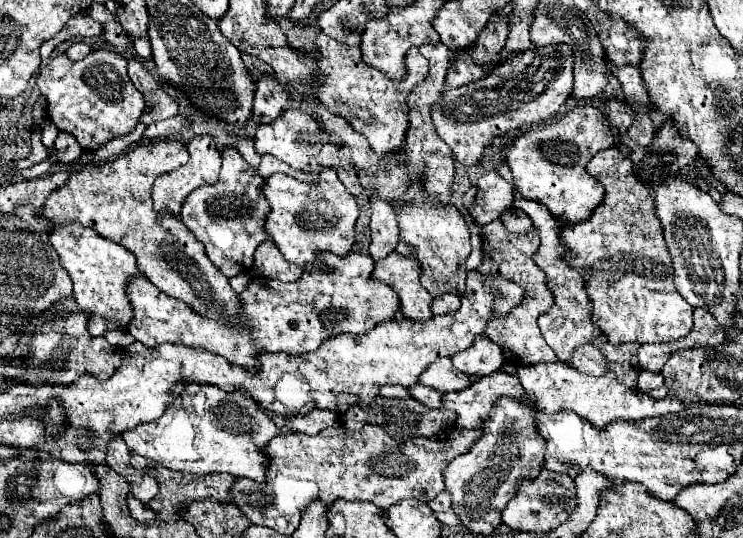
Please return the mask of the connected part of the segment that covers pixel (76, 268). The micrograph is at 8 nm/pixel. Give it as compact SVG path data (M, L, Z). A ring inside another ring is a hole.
M70 222L70 224L52 224L50 242L60 256L62 268L70 274L74 284L74 298L82 312L90 314L88 332L92 336L102 336L108 330L126 328L132 318L132 306L126 298L126 284L132 274L138 274L134 256L118 246L116 242L98 236L94 230Z

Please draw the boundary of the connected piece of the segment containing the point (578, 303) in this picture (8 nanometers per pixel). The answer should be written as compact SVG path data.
M516 196L514 206L524 210L534 226L540 230L540 248L534 254L534 262L538 264L538 268L542 268L542 272L548 276L548 288L554 294L554 306L538 318L538 328L546 340L546 344L556 352L558 360L562 364L570 362L570 356L574 354L574 348L588 344L592 338L600 336L602 332L594 326L592 318L590 318L590 298L584 290L584 280L578 272L574 272L572 268L568 268L568 264L564 264L562 254L564 254L564 246L558 240L558 222L554 220L554 216L548 212L548 208L544 208L542 204L530 204L528 200L522 200L520 196Z

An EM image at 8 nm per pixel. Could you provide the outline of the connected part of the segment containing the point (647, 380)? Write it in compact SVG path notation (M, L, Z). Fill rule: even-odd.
M642 370L640 376L638 376L638 390L642 390L642 392L648 392L648 390L654 390L654 388L660 388L662 384L664 384L662 374L654 374L654 372Z

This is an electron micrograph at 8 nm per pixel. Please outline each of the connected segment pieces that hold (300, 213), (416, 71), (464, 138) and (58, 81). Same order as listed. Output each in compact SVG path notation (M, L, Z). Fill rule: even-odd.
M320 168L314 184L300 182L288 174L272 174L266 178L266 184L262 184L260 192L270 204L270 214L264 224L266 234L288 262L306 268L314 262L314 256L320 250L330 250L338 256L350 252L354 244L358 204L338 180L334 168Z
M320 34L316 38L316 46L320 48L320 72L318 72L318 94L320 102L326 104L326 108L332 114L344 116L354 130L362 132L372 150L378 158L394 156L400 152L400 148L406 144L406 132L408 132L408 107L406 96L418 82L422 82L428 76L430 62L418 52L418 48L410 48L406 54L406 66L408 66L408 78L404 82L394 83L388 76L384 76L380 70L368 66L362 60L360 46L346 46L338 44L334 38Z
M552 44L512 54L492 74L470 82L458 90L444 92L432 110L436 132L450 144L452 154L466 166L472 166L484 154L484 146L496 136L506 136L522 126L554 118L560 106L572 94L574 50L568 44Z
M92 50L84 60L70 60L66 54L54 56L42 66L36 80L40 92L48 100L48 118L58 130L72 132L84 150L98 150L112 138L128 134L144 108L144 96L130 84L126 58L112 50Z

